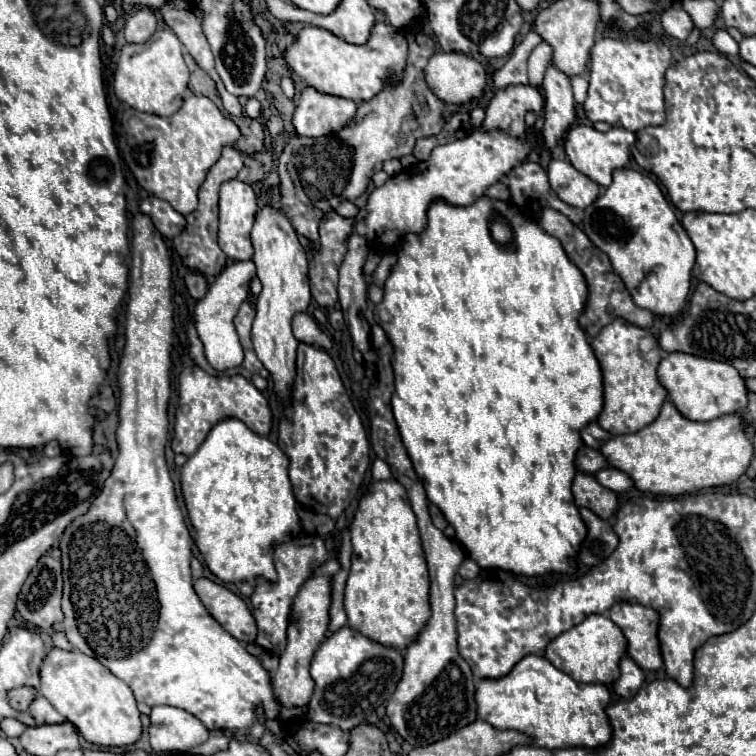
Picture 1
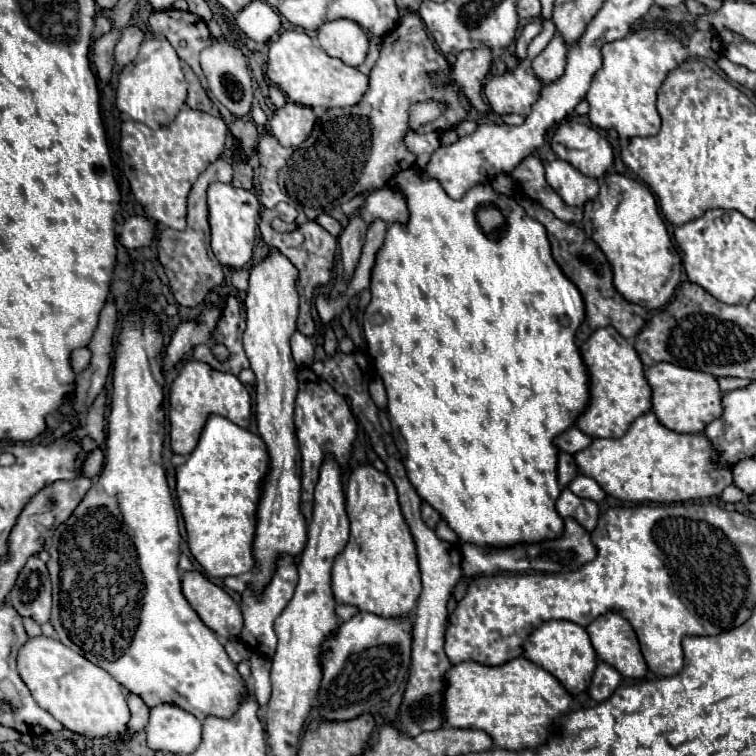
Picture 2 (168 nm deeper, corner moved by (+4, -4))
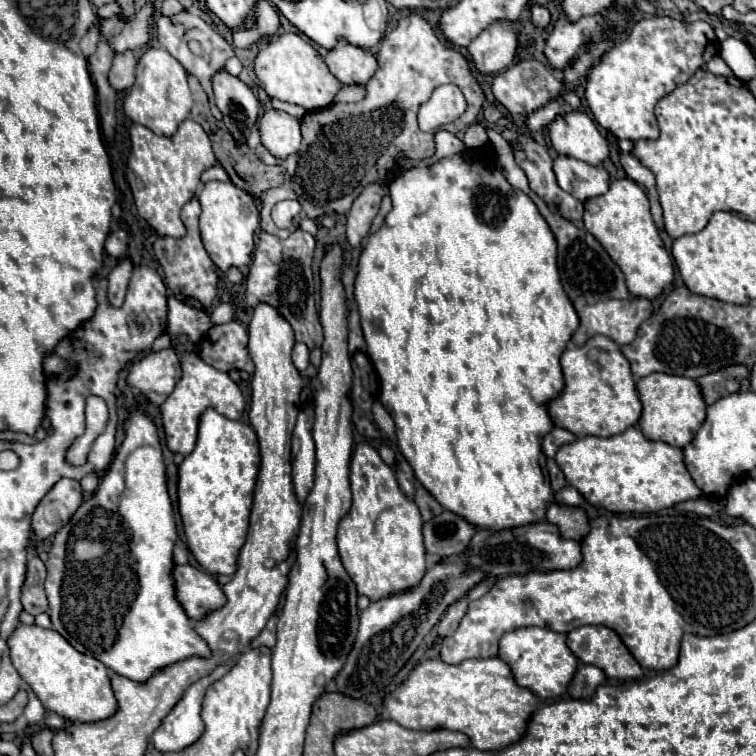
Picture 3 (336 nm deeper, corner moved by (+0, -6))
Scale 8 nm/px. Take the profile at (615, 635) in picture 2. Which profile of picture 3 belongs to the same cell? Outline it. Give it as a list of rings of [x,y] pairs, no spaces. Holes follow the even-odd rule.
[[[583,625],[569,635],[569,647],[579,661],[597,665],[609,679],[639,679],[641,665],[635,661],[621,637],[605,625]]]

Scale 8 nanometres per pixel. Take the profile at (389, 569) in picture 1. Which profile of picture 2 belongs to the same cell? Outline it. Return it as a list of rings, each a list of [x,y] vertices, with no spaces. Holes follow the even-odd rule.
[[[359,465],[349,475],[345,495],[351,531],[345,549],[335,557],[333,565],[333,593],[337,603],[349,603],[359,607],[361,611],[369,611],[381,617],[409,615],[415,609],[417,597],[421,593],[421,573],[417,565],[415,543],[409,533],[409,525],[403,519],[393,481],[385,473],[377,471],[373,465]]]

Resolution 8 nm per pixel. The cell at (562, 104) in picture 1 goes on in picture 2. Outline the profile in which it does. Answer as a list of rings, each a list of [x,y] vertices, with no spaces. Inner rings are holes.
[[[561,33],[549,41],[549,45],[533,59],[533,71],[543,83],[553,83],[565,71],[565,57],[567,57],[567,43],[563,41]]]

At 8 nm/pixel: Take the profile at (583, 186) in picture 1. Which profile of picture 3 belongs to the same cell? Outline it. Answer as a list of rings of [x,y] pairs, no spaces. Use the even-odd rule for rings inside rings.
[[[561,155],[553,161],[553,171],[559,187],[579,201],[599,197],[609,189],[609,173],[601,165],[593,167],[579,159]]]

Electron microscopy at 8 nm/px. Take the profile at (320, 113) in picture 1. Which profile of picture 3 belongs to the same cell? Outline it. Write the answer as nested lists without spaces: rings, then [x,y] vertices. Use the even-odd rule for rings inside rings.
[[[269,109],[259,119],[261,143],[279,159],[293,155],[299,151],[301,145],[301,123],[297,117]]]

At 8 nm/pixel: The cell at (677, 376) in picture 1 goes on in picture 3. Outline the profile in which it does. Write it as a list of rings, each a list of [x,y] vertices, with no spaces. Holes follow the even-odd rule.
[[[653,373],[647,375],[645,379],[637,379],[637,391],[643,403],[639,425],[645,437],[651,441],[665,441],[675,447],[685,447],[707,417],[707,403],[695,379],[681,377],[681,375]]]

